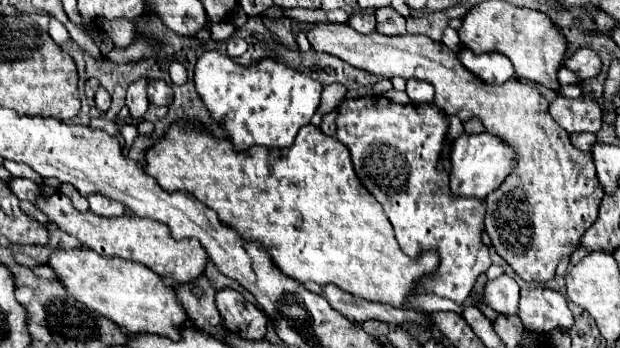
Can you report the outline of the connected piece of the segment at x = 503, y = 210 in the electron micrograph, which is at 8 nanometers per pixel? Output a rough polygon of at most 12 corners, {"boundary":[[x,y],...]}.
{"boundary":[[306,33],[318,53],[424,79],[448,115],[508,141],[486,233],[546,283],[604,189],[530,85],[484,85],[426,35]]}

